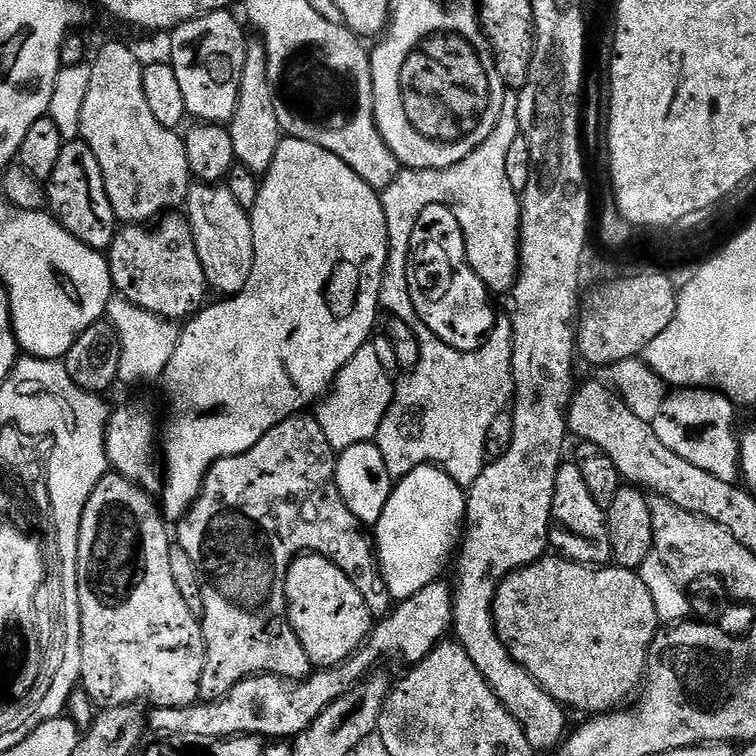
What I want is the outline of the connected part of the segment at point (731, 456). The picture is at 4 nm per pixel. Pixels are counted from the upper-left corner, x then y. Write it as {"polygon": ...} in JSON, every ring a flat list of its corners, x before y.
{"polygon":[[702,388,679,389,665,397,651,426,674,454,681,455,686,462,701,467,722,482,736,484,740,478,740,449,738,434,734,432,734,411,735,404,720,392]]}

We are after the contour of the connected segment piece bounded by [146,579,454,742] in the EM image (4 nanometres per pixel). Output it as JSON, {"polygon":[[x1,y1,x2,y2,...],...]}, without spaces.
{"polygon":[[434,581,418,594,399,601,385,620,377,619,368,639,348,660,333,668,313,671,305,680,287,680,281,676,248,676,220,700,197,702,185,708,153,707,147,713,146,724,161,736,193,736,207,740,230,740,233,736,258,736,272,742,284,742,301,736,342,694,355,688,373,671,383,656,401,656,405,665,415,666,439,646,453,631,454,591,451,583]]}

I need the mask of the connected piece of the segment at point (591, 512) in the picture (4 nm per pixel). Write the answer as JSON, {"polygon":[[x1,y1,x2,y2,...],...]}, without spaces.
{"polygon":[[575,462,561,463,558,470,558,478,554,482,554,502,552,503,552,527,548,529,548,539,551,547,566,560,573,560,575,564,587,564,589,566,604,566,612,560,612,547,610,546,610,534,608,533,608,518,605,509,594,502,590,490,586,487,586,481,582,478]]}

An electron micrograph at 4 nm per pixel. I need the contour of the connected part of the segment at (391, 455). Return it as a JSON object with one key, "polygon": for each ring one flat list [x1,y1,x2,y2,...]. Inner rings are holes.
{"polygon":[[516,90,505,91,502,102,502,114,498,118,498,126,462,162,458,162,449,168,422,168,419,170,404,170,396,177,396,181,386,189,383,189,384,213,388,219,388,269,384,271,384,285,380,291,380,302,385,309,392,311,391,315,397,320,406,322,410,330,418,338,420,347,420,364,411,369,404,381,395,385,392,394,392,405,386,410,386,418,382,418,382,426,378,430,375,443,378,450,382,450,382,458,386,462,386,470,390,470,393,478,399,478,410,474,423,464,430,464,443,468,444,472,459,488,469,489,474,482,478,482,478,474,482,474,486,463,485,452,487,450,486,434,490,430,490,422,498,418,500,412,509,407,514,395,514,381,512,379,512,318,507,314,497,315,492,318,492,328,488,338,474,350,462,350,452,346,448,340,440,336,432,336,418,320,418,314,414,312,414,302,408,296,410,280,408,280,408,268,410,268,410,256,412,256,412,240,408,240,414,224,420,224,420,208,426,208,426,204,440,200,442,194,452,194,454,200,454,218,460,230,462,238,462,250,466,266,472,272,472,278,476,278,482,284,484,298,494,298,503,294,511,293,512,285,516,283,516,274,520,271,520,196,510,186,506,178,506,154,514,138,520,135,520,123,518,122,518,102,520,93]]}

